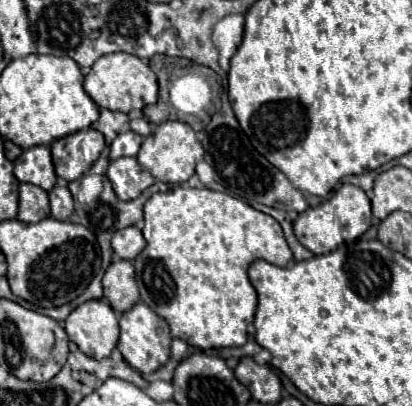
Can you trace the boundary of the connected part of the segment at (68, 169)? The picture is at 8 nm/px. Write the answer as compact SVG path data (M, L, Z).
M89 128L59 138L51 144L51 156L55 174L67 182L77 180L83 176L91 164L99 158L101 150L105 148L105 138L101 132Z

